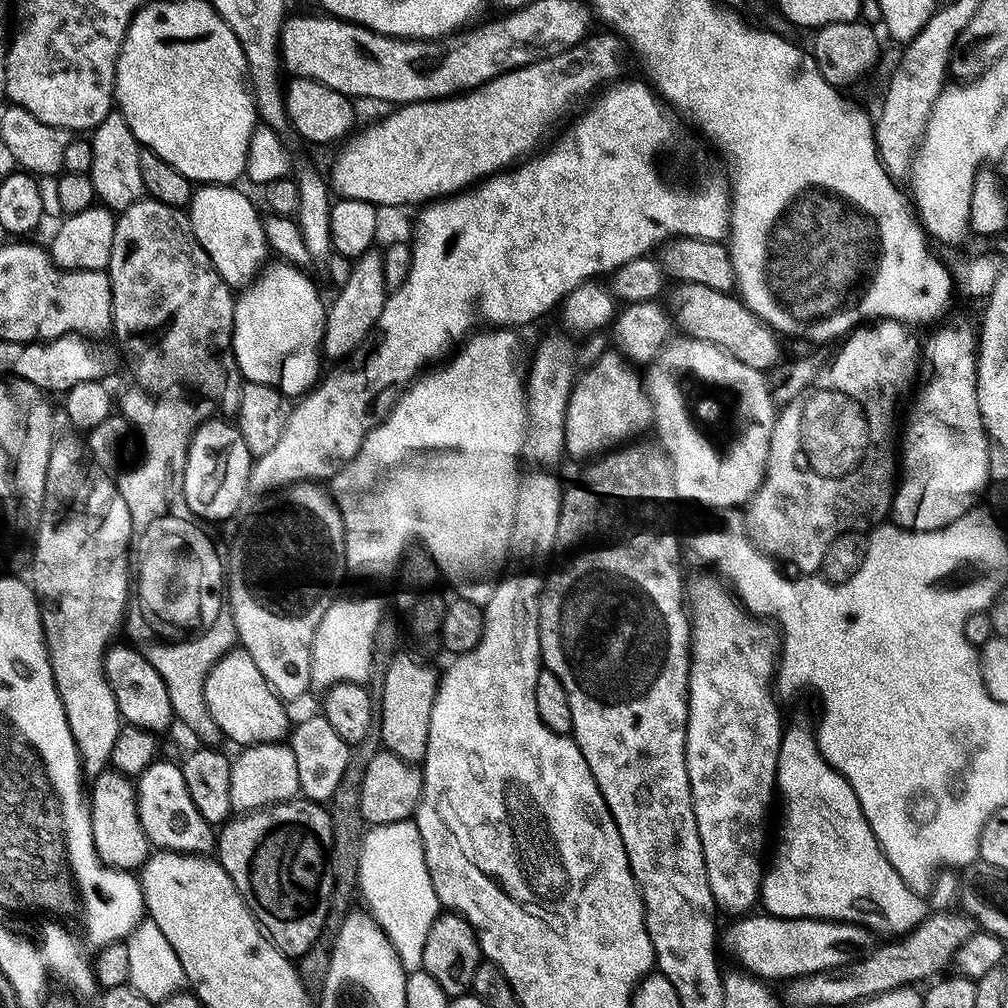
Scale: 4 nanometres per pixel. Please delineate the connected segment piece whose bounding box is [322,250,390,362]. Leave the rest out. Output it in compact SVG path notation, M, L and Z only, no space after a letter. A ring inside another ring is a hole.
M369 250L362 253L361 256L355 257L352 270L348 276L343 277L340 293L336 298L327 305L323 355L332 359L332 362L340 362L345 358L351 357L360 344L372 332L372 327L378 322L378 314L382 314L382 306L386 306L388 301L389 289L386 286L386 278L384 277L384 253L380 250Z

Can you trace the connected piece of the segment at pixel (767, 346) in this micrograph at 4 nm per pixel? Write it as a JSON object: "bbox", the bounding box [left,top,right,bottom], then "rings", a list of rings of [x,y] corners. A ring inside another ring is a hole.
{"bbox":[670,282,781,373],"rings":[[[685,282],[677,283],[675,287],[670,308],[674,313],[675,323],[684,327],[685,337],[718,346],[723,352],[729,352],[734,358],[738,358],[738,362],[759,372],[767,373],[781,363],[781,337],[762,318],[755,316],[745,306],[744,301],[732,292],[714,290],[714,286]]]}

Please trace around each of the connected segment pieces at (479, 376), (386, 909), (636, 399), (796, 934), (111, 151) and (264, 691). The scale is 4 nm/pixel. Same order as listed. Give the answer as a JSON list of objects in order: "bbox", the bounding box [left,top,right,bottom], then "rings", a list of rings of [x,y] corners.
[{"bbox":[330,327,528,606],"rings":[[[493,327],[480,330],[471,338],[463,341],[462,347],[443,366],[436,366],[427,374],[421,375],[392,408],[386,419],[374,430],[368,432],[358,454],[340,472],[336,473],[330,484],[330,492],[340,508],[344,519],[347,571],[356,576],[388,576],[397,571],[406,553],[413,547],[416,539],[424,540],[423,547],[436,562],[439,575],[444,576],[460,588],[459,595],[477,606],[487,604],[492,596],[493,585],[486,581],[496,572],[500,563],[505,563],[512,543],[512,527],[516,513],[516,492],[520,486],[522,472],[522,453],[524,451],[524,431],[528,429],[528,401],[526,399],[526,372],[520,369],[520,340],[515,331]]]},{"bbox":[358,819,442,969],"rings":[[[415,819],[378,824],[365,831],[360,844],[358,892],[364,895],[367,911],[388,935],[404,967],[419,969],[427,935],[442,912],[442,905],[434,894],[434,882],[430,882],[422,834],[418,834]]]},{"bbox":[564,350,653,461],"rings":[[[609,350],[602,354],[598,362],[585,369],[572,387],[572,393],[568,399],[566,412],[566,430],[564,431],[565,453],[576,460],[591,461],[601,454],[607,454],[649,431],[653,423],[652,398],[649,395],[645,381],[638,373],[637,365],[633,364],[627,356],[621,356],[619,351]]]},{"bbox":[722,914,874,982],"rings":[[[744,914],[728,929],[723,929],[722,944],[732,951],[743,971],[765,981],[786,982],[798,976],[809,976],[834,966],[846,966],[864,956],[873,947],[874,936],[860,924],[843,924],[841,920],[788,920],[784,916]]]},{"bbox":[89,110,145,212],"rings":[[[113,110],[91,131],[89,144],[91,146],[91,170],[95,195],[105,207],[114,212],[128,209],[133,201],[141,199],[145,193],[144,182],[140,174],[140,145],[130,130],[129,123],[118,110]]]},{"bbox":[204,647,289,746],"rings":[[[233,647],[210,670],[205,680],[204,700],[221,733],[240,744],[236,746],[275,744],[289,735],[285,701],[272,691],[266,678],[262,678],[262,670],[254,666],[254,658],[242,647]]]}]

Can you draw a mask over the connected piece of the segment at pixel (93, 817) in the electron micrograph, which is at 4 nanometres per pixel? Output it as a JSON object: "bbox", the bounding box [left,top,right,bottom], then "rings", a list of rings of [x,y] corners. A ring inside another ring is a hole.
{"bbox":[86,770,150,870],"rings":[[[105,770],[91,781],[92,794],[86,800],[87,827],[93,834],[93,842],[98,858],[110,868],[121,870],[136,870],[143,865],[150,855],[148,835],[142,830],[142,822],[138,818],[138,806],[136,805],[136,790],[133,781],[120,771]]]}

